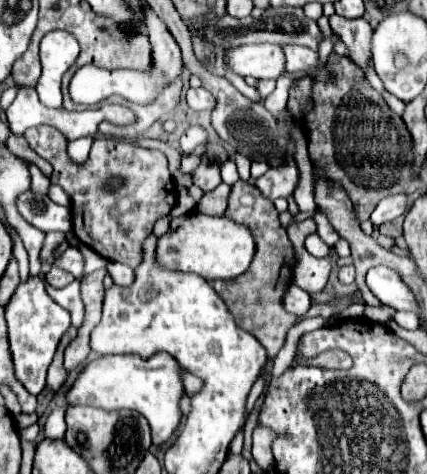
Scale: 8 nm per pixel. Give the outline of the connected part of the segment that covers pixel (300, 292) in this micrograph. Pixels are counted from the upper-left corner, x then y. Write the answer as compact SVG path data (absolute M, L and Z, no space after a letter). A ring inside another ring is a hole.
M290 285L288 291L284 293L282 305L288 313L292 313L296 317L304 317L308 313L308 309L312 307L312 297L304 289L300 289L296 285Z

